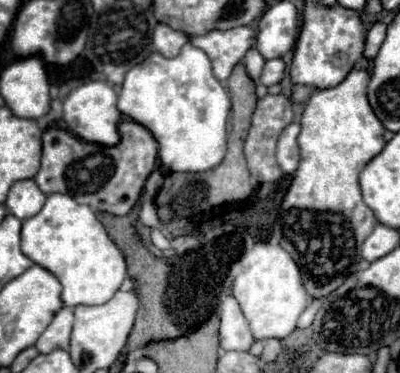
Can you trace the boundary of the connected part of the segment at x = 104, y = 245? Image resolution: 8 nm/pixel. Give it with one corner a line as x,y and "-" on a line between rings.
61,193
49,195
43,209
35,217
23,221
21,245
23,253
27,253
33,263
43,265
61,281
61,301
67,307
103,305
115,295
127,277
125,257
109,239
105,227
95,217
95,211

